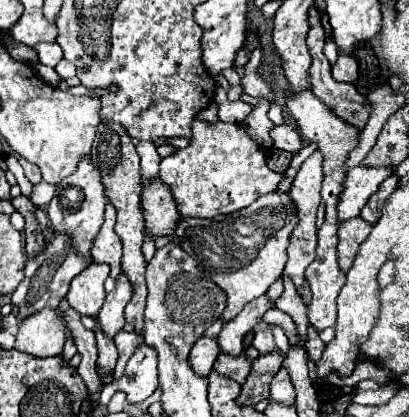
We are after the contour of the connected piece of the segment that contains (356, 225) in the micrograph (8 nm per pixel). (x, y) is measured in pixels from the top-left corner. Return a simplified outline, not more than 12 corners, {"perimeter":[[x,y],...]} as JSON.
{"perimeter":[[361,217],[339,227],[339,269],[347,273],[373,225]]}

